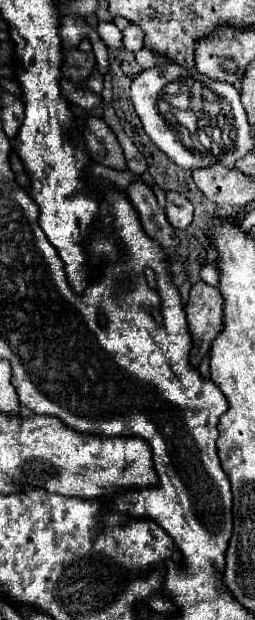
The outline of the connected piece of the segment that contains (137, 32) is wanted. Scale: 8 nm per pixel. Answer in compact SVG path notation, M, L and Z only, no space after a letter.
M128 25L128 27L122 31L122 35L124 35L122 43L124 43L124 47L126 47L128 51L138 51L138 49L144 47L144 45L142 45L144 33L142 33L142 29L138 29L138 25Z

